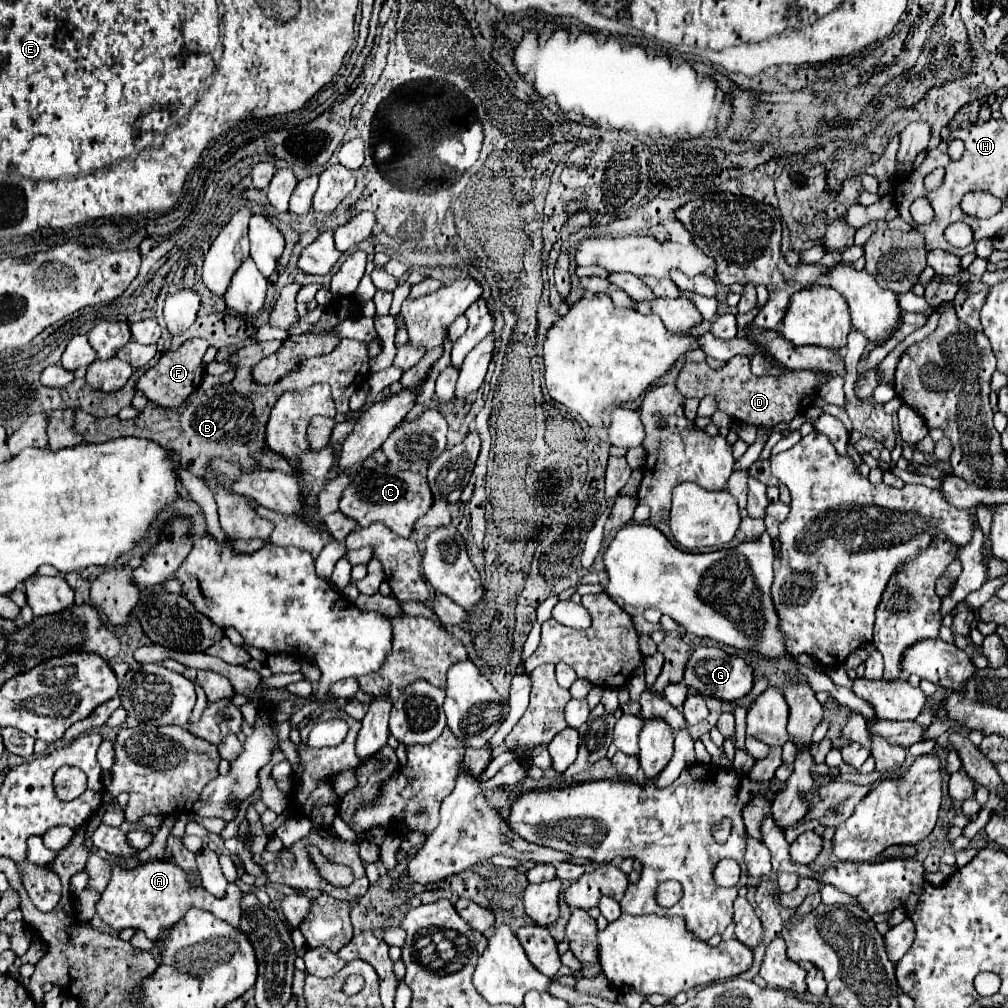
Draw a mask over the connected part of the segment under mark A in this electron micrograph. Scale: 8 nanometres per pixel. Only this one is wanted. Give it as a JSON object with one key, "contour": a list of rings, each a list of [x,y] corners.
{"contour":[[[109,859],[111,865],[111,881],[107,889],[101,893],[101,899],[95,903],[97,915],[115,931],[125,927],[145,931],[147,939],[157,939],[159,929],[167,929],[175,925],[191,907],[211,911],[217,919],[239,929],[241,923],[241,889],[237,885],[227,887],[227,895],[223,899],[207,893],[203,885],[191,885],[187,871],[171,861],[139,861],[137,867],[125,869],[117,863],[117,859]]]}

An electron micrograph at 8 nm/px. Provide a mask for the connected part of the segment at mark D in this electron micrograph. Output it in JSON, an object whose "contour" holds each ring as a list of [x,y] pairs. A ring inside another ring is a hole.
{"contour":[[[735,355],[727,361],[723,369],[711,369],[707,363],[685,363],[685,367],[679,373],[677,389],[683,397],[697,397],[703,399],[707,395],[713,395],[717,399],[719,411],[727,413],[729,417],[771,429],[777,423],[791,423],[791,419],[813,405],[813,401],[819,395],[819,389],[831,379],[829,373],[809,373],[809,371],[785,371],[781,375],[753,375],[751,373],[751,357],[747,355]]]}

